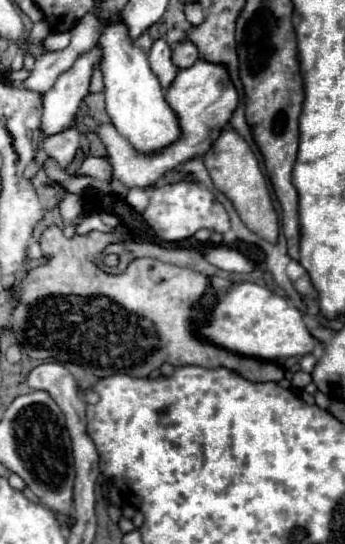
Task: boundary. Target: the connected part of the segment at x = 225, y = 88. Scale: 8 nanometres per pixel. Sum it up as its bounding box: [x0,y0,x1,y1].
[97,61,239,189]

